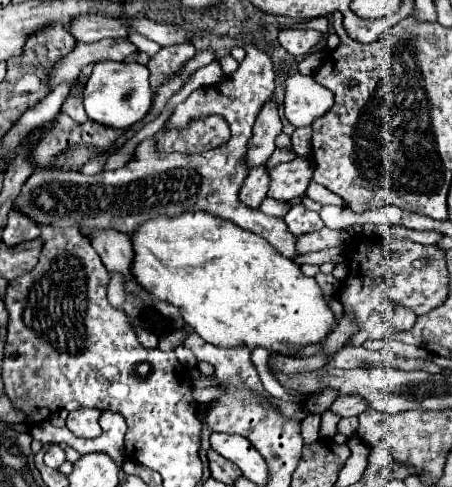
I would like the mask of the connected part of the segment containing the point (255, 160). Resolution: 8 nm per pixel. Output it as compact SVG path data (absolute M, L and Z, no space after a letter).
M273 95L261 109L255 127L253 127L253 141L249 145L249 167L263 165L271 153L275 151L275 137L283 131L283 123L277 111L277 97Z

